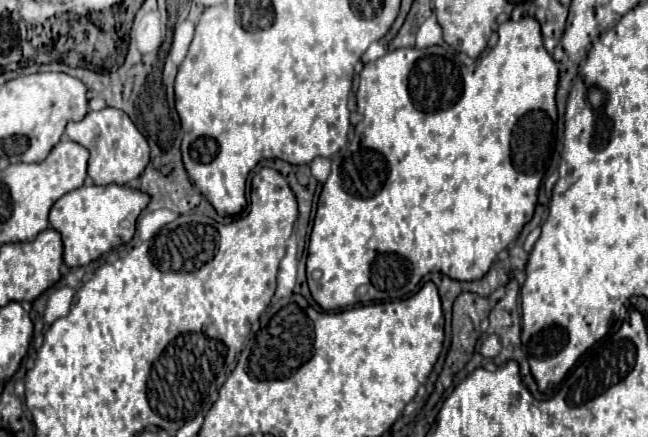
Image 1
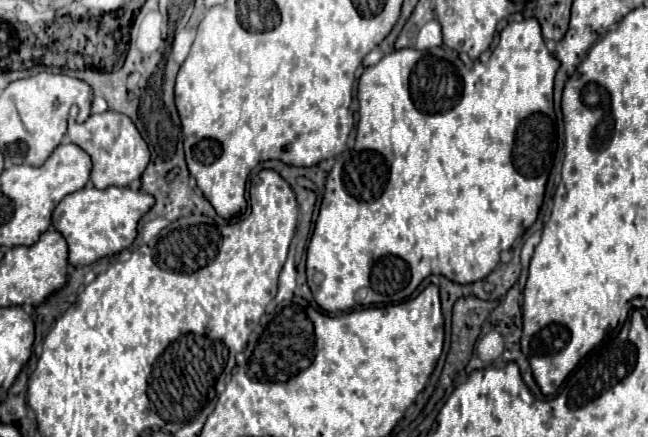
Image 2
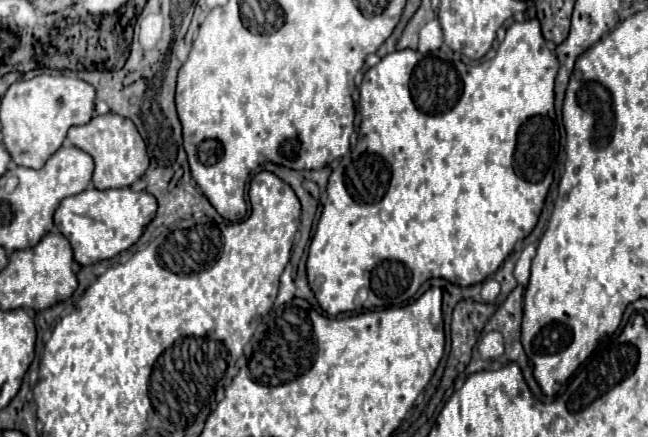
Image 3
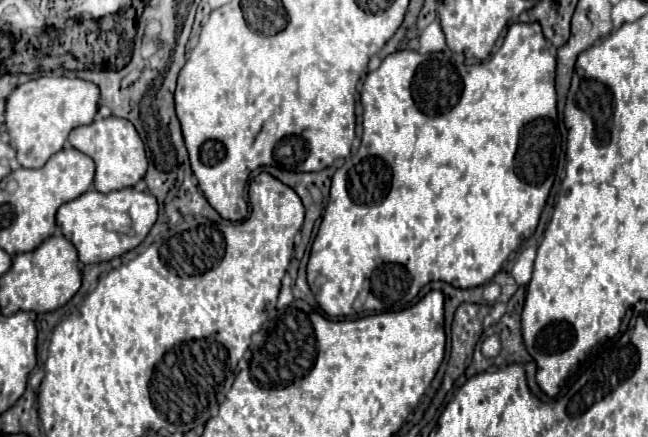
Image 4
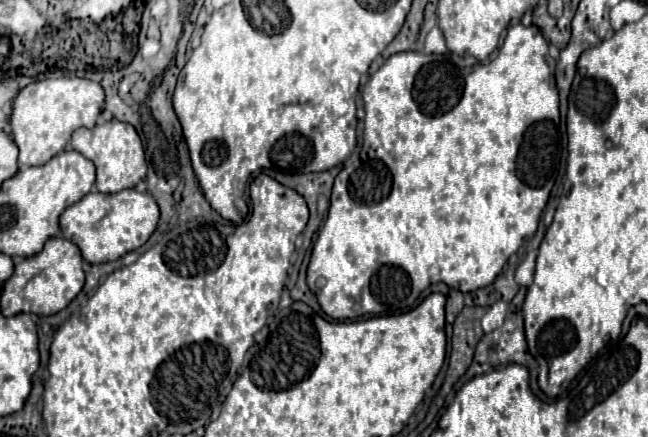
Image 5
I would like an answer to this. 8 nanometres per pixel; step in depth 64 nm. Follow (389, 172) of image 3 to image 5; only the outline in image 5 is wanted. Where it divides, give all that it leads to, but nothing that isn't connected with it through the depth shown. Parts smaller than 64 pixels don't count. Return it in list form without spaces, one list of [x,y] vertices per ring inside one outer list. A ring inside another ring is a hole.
[[[514,24],[508,28],[502,48],[498,56],[490,64],[478,64],[470,70],[462,70],[448,60],[448,56],[420,54],[420,52],[400,52],[390,56],[384,66],[370,76],[364,86],[362,98],[366,102],[366,118],[364,118],[364,146],[360,150],[360,172],[354,164],[344,164],[342,172],[336,176],[328,218],[324,228],[318,234],[318,240],[312,248],[310,264],[307,268],[307,285],[316,294],[322,310],[334,320],[354,320],[362,316],[394,316],[406,310],[412,310],[418,296],[436,282],[444,282],[460,292],[474,292],[490,286],[496,276],[502,272],[504,264],[512,254],[520,250],[524,242],[528,242],[538,228],[540,214],[548,202],[550,190],[554,186],[554,148],[558,140],[560,126],[560,108],[558,108],[558,90],[554,80],[556,62],[548,54],[548,42],[536,26],[524,28],[522,24]]]

